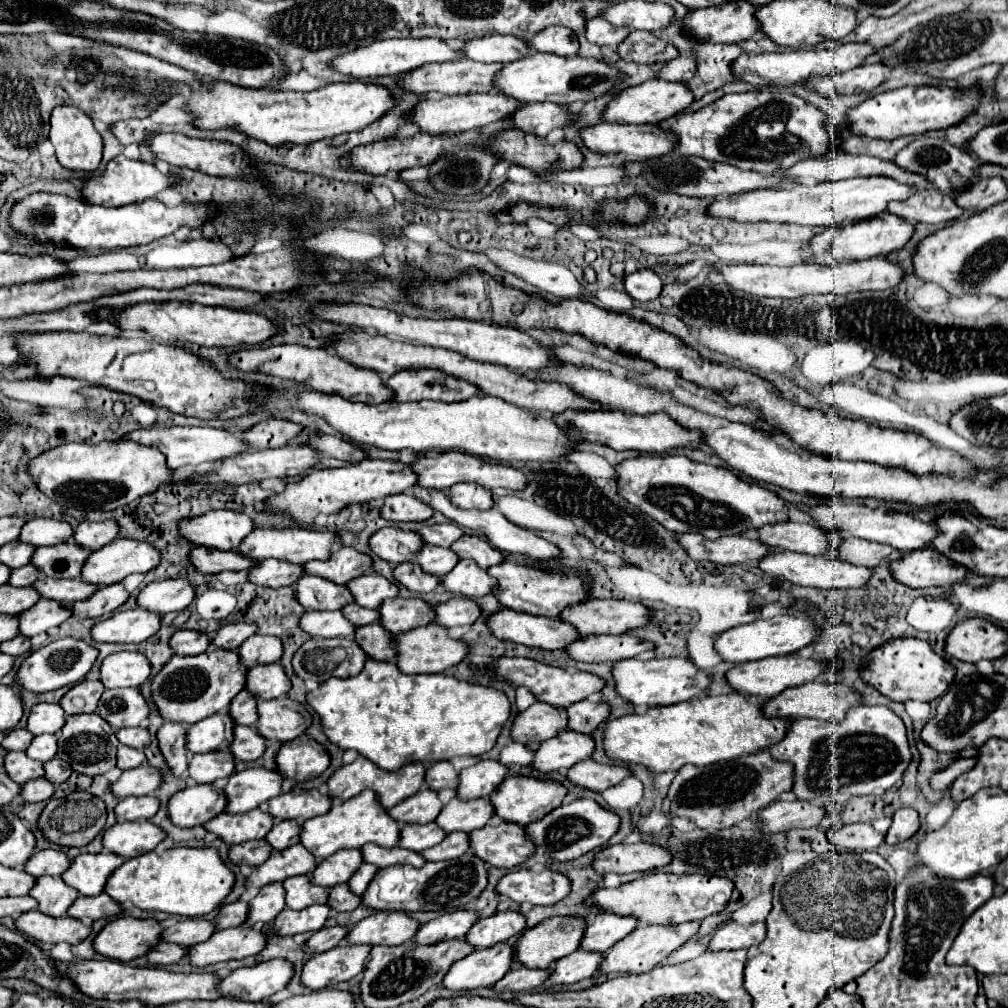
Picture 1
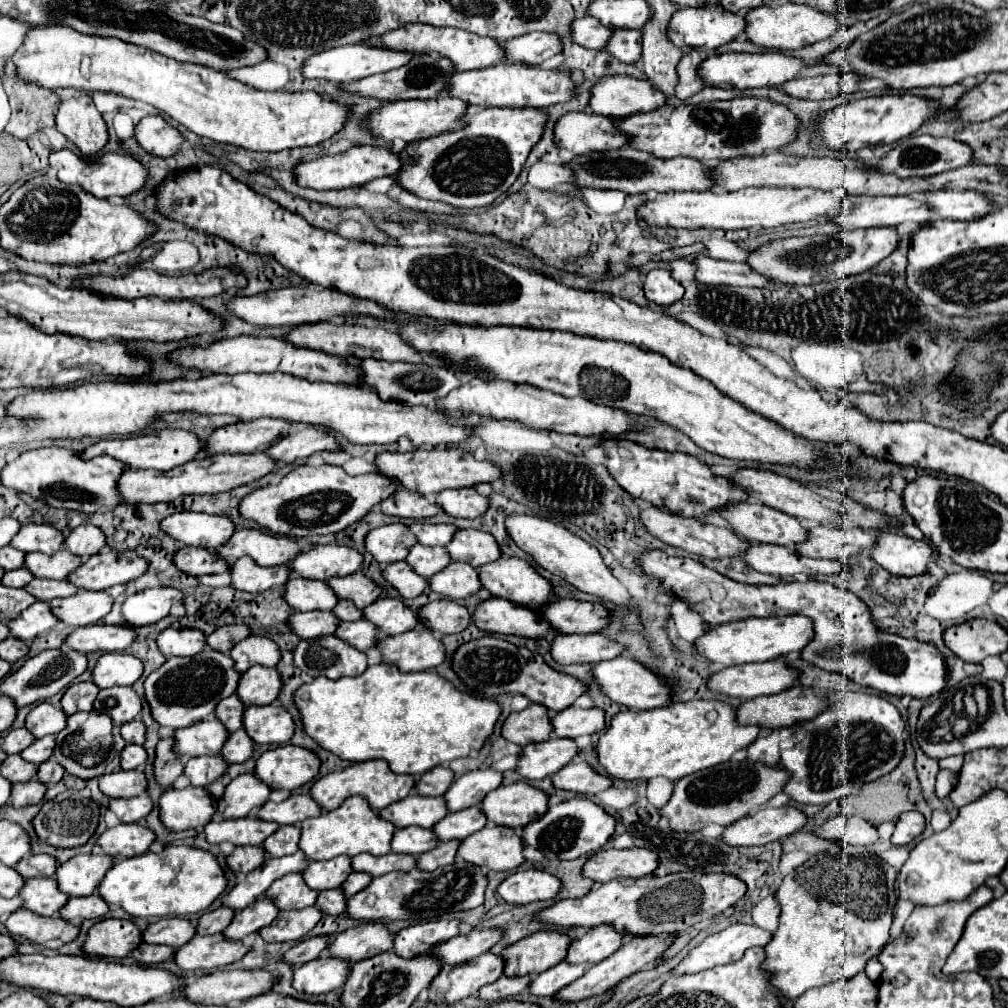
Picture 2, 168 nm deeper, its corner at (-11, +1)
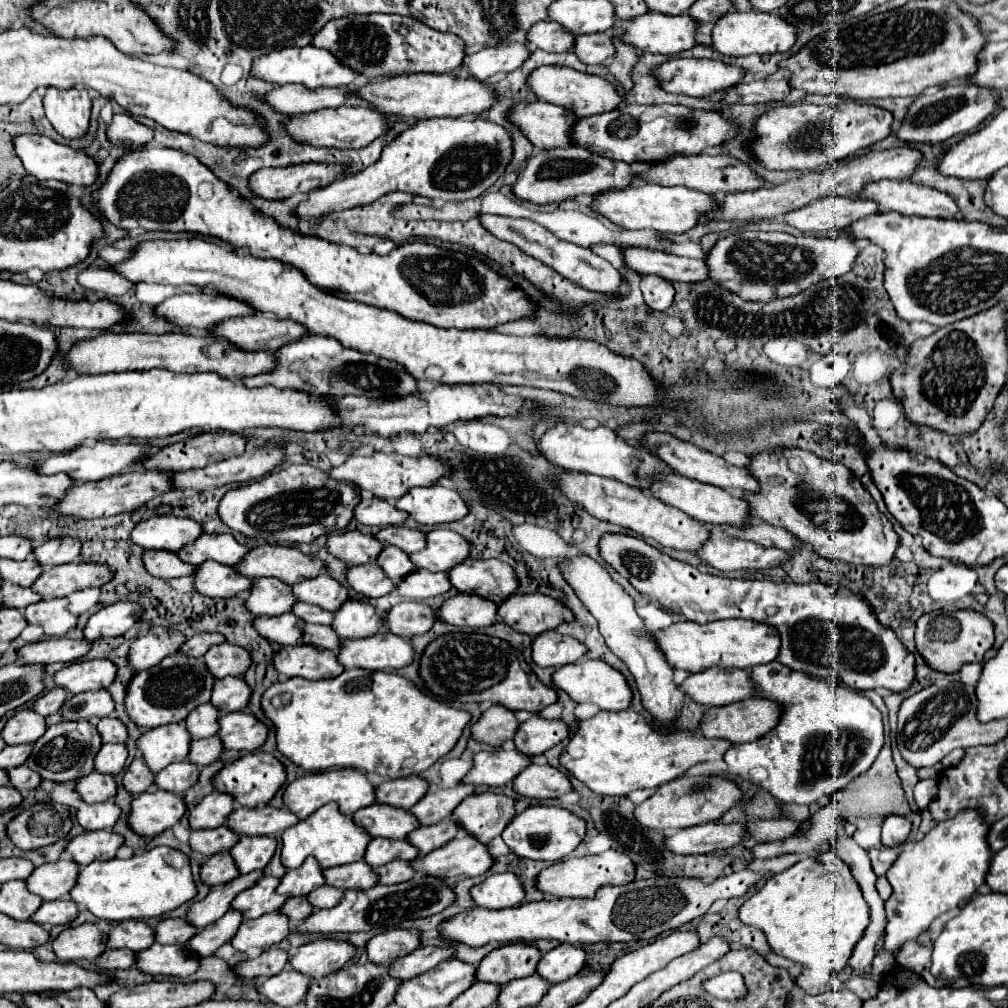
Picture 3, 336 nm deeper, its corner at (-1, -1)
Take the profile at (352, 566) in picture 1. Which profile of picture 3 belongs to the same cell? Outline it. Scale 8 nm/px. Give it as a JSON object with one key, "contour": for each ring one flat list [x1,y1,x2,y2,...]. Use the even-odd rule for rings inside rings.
{"contour":[[281,544,255,546,235,566,235,570,245,578,253,580,261,576,273,576,289,586,307,578,315,578,323,568,325,566,321,560]]}

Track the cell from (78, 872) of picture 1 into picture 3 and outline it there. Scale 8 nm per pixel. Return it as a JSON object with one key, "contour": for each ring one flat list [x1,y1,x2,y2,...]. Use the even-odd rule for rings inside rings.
{"contour":[[63,858,37,866,25,880,25,884,31,894,37,894,43,900,59,900,69,894,69,886,73,886,73,882,77,880,77,870,79,866,75,862]]}

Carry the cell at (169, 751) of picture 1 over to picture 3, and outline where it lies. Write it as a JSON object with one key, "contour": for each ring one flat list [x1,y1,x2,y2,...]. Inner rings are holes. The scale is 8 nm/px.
{"contour":[[135,758,129,764,127,772,123,774,123,786,133,796,137,796,137,794,141,794,145,790,151,790,151,786,153,786,153,772,145,770,145,764,141,762,141,758]]}

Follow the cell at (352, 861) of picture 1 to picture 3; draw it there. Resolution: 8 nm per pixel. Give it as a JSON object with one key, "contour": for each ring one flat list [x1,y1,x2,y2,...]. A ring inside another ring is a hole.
{"contour":[[307,858,303,866,295,870,287,870,287,874,281,878,277,892,279,894,289,894,289,896,307,896,315,888,323,886,321,878,321,868,317,866,315,858]]}

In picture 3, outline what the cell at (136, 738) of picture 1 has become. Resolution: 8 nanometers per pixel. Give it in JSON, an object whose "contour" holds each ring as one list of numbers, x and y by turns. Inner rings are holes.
{"contour":[[101,718,99,724,97,724,97,732,101,736,101,742,107,744,107,742,125,742,127,740,127,728,117,720,117,718]]}

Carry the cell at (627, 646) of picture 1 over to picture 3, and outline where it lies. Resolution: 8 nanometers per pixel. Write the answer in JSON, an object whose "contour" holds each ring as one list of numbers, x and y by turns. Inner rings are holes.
{"contour":[[547,630,533,638,531,644,533,662,539,666,563,666,569,662,577,662,585,656,585,646,575,638,557,634,555,630]]}

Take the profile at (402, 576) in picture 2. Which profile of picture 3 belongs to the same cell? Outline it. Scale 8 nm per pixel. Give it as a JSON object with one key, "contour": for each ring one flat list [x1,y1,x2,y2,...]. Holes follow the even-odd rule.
{"contour":[[373,562,361,566,349,566,345,576,349,586,363,596,379,598,393,592,393,582,389,582,389,578,385,578,385,574,381,574,381,570,373,566]]}

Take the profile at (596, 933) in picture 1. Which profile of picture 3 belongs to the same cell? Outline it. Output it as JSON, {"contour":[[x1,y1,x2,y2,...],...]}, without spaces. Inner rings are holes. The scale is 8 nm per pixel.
{"contour":[[561,944,543,954,537,964,537,974,549,984,559,984,573,978,585,966,585,950,581,946]]}

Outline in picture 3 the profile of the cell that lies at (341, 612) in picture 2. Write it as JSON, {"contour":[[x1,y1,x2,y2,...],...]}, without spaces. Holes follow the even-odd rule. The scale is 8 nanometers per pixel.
{"contour":[[297,602,291,612,305,620,305,622,311,622,311,624,331,624,333,622,333,612,325,612,321,610,319,606,313,606,313,604,305,604,305,602]]}

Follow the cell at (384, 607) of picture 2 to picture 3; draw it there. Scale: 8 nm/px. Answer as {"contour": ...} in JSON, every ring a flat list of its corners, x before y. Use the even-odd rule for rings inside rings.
{"contour":[[349,600,333,614,333,630,339,638,367,638,381,630,381,616,367,602]]}

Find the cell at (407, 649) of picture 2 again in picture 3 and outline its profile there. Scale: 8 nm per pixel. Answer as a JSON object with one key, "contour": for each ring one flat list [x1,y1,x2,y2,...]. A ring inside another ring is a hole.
{"contour":[[381,630,361,640,341,640,337,660,345,668,397,670,411,664,413,648,409,640]]}

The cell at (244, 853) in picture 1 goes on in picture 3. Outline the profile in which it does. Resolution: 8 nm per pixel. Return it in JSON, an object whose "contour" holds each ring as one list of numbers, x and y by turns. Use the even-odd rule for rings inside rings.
{"contour":[[221,852,221,854,211,856,207,862,203,862,199,874,201,874,203,884,207,884,209,888,227,884,239,876,239,872,235,870,235,862,233,862,229,852]]}

